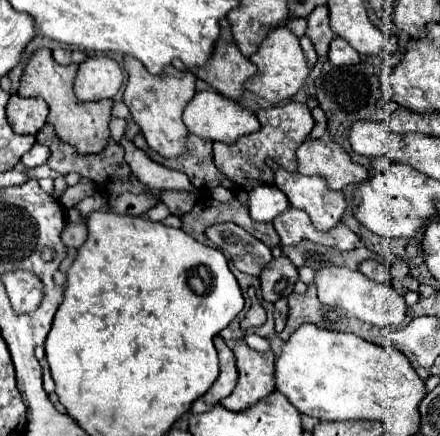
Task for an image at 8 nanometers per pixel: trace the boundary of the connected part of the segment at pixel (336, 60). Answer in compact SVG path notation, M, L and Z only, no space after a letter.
M336 37L336 39L332 39L332 43L330 43L328 59L330 59L330 63L334 63L334 65L356 65L356 63L360 63L360 53L358 53L356 49L352 49L348 41Z

